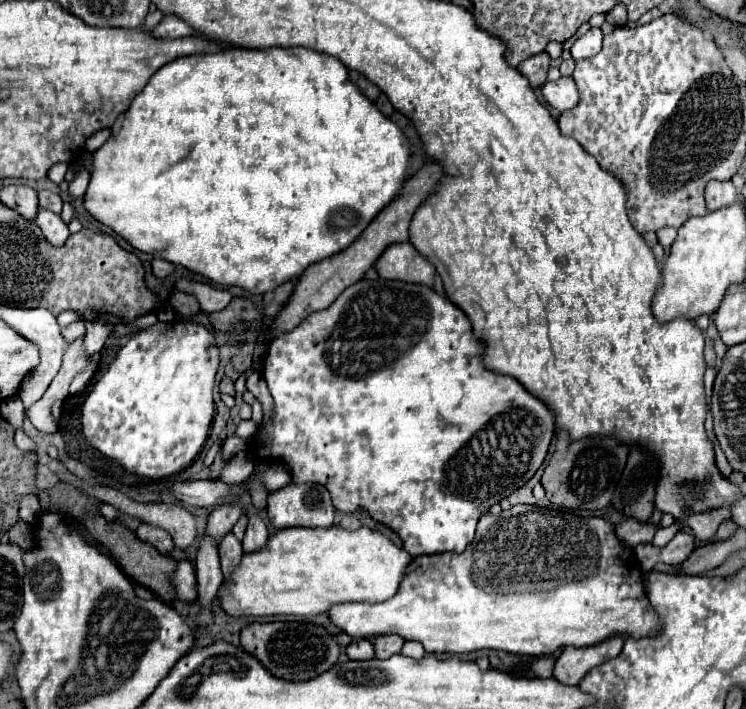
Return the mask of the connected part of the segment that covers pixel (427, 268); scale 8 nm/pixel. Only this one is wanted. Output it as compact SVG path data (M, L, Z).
M410 243L390 245L378 259L376 269L384 279L400 279L434 287L434 265L428 263Z

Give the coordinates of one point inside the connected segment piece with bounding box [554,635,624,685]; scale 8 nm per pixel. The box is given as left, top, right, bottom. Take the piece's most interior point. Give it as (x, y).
(573, 662)

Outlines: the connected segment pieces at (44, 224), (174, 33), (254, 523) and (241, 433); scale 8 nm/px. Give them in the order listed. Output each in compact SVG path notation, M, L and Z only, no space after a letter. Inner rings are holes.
M40 209L36 215L36 223L42 229L44 237L52 243L52 245L64 245L64 241L68 239L70 231L68 225L62 221L62 217L54 211L48 209Z
M166 15L158 25L156 29L152 31L154 37L188 37L188 35L194 35L196 31L186 25L178 15Z
M250 517L248 521L248 529L246 529L246 535L244 535L244 553L254 553L254 551L260 551L268 541L268 529L266 529L266 523L260 519L260 517Z
M252 419L240 421L240 423L236 425L236 435L238 435L240 439L250 439L250 437L254 437L256 431L258 431L258 425L256 425Z

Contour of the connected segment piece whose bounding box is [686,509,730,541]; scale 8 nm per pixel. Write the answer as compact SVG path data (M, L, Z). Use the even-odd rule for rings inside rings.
M716 509L716 511L710 511L710 513L698 513L698 515L690 515L688 517L688 529L692 529L694 537L700 539L700 541L708 541L718 525L722 521L726 521L730 517L730 509Z

